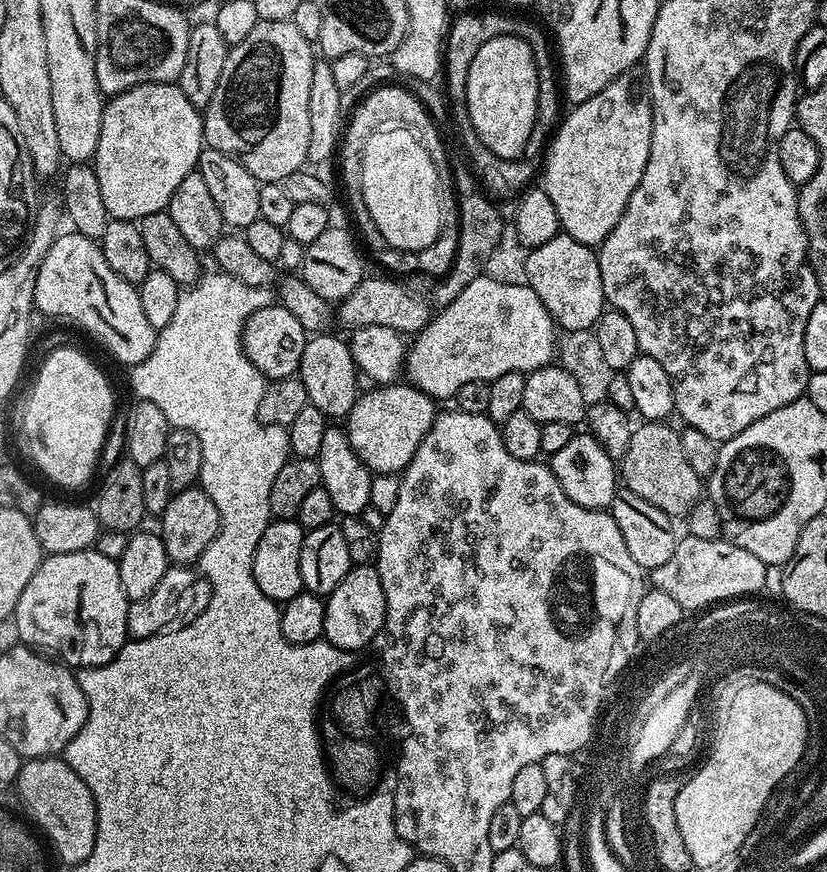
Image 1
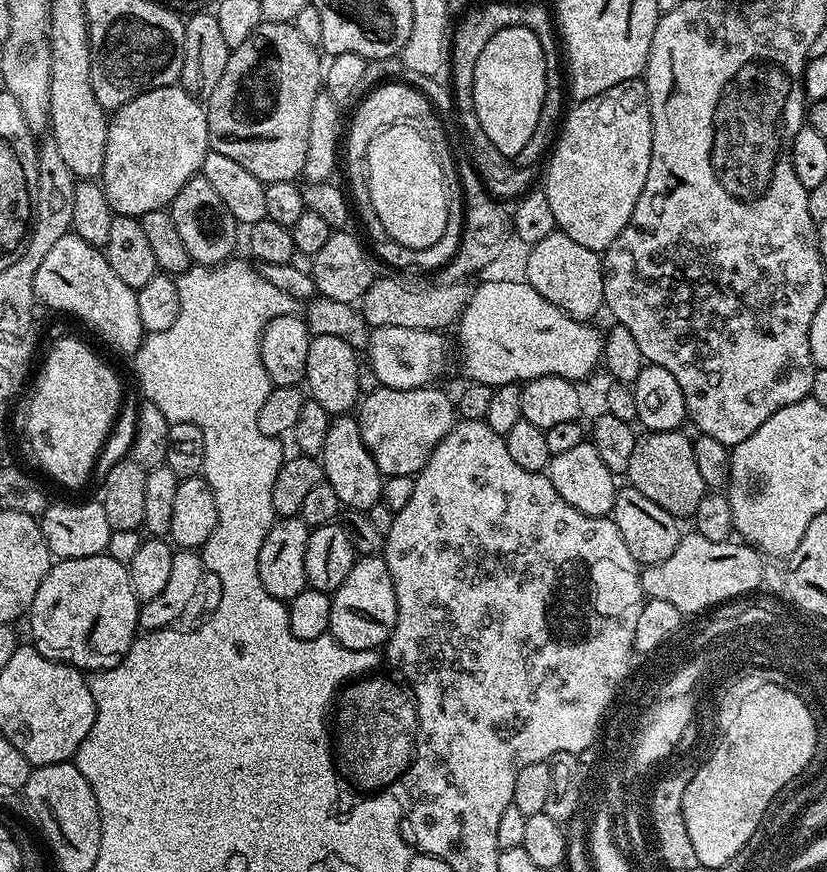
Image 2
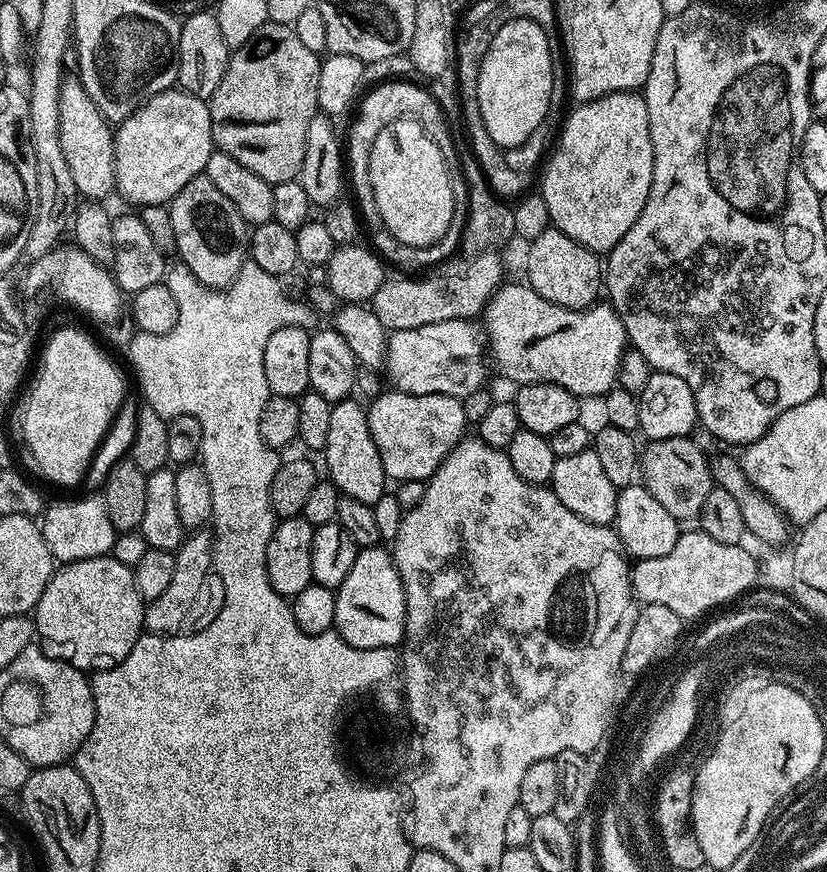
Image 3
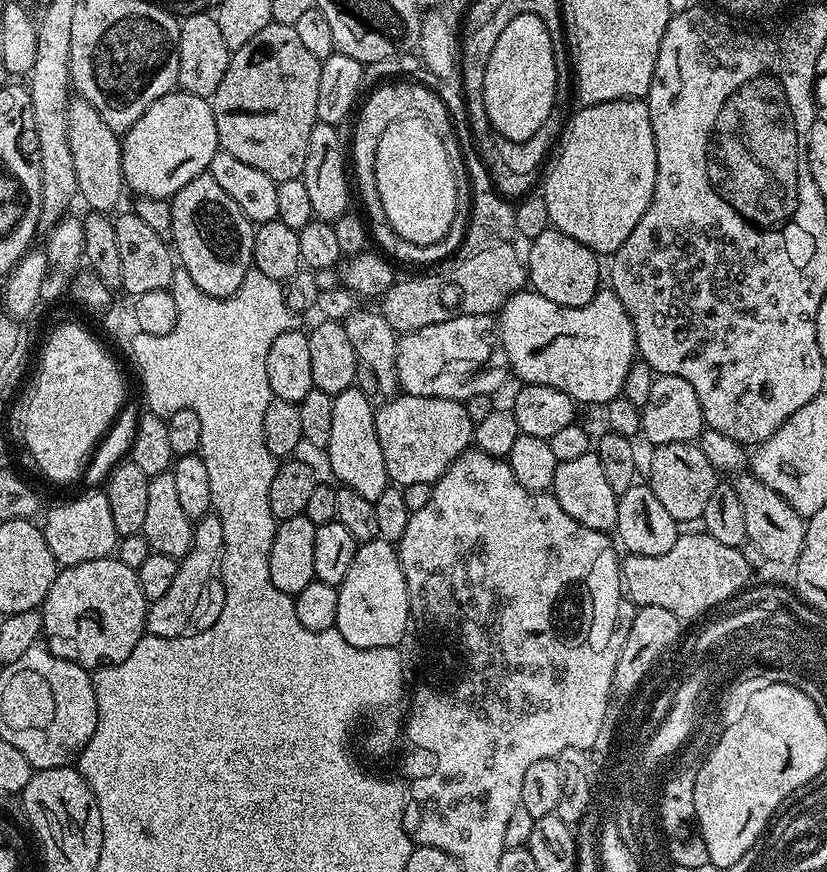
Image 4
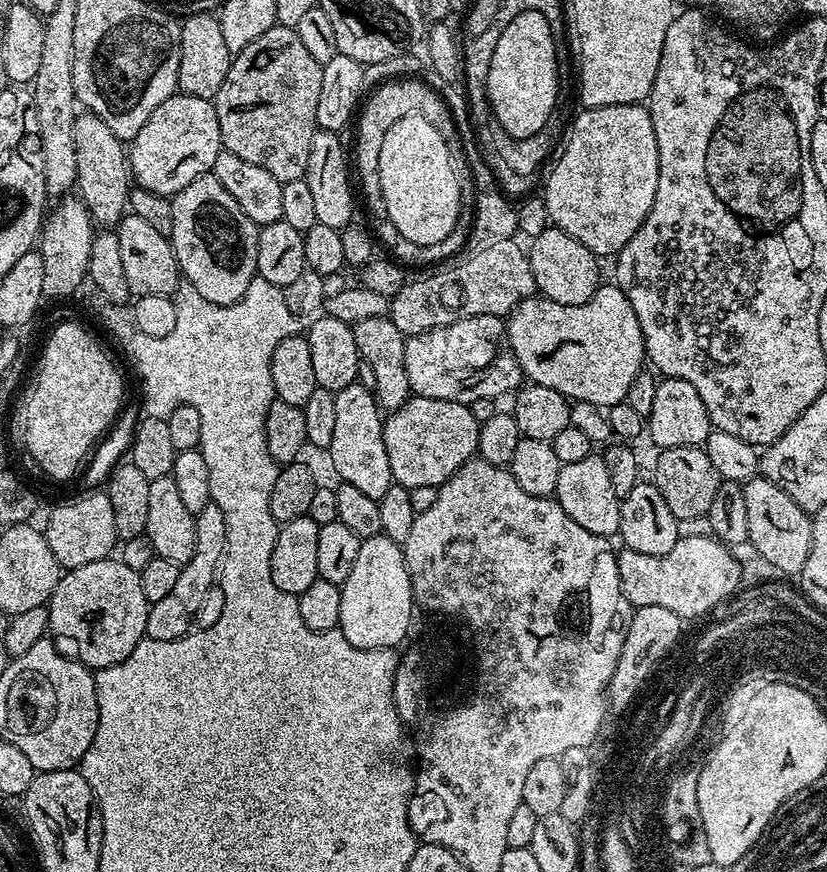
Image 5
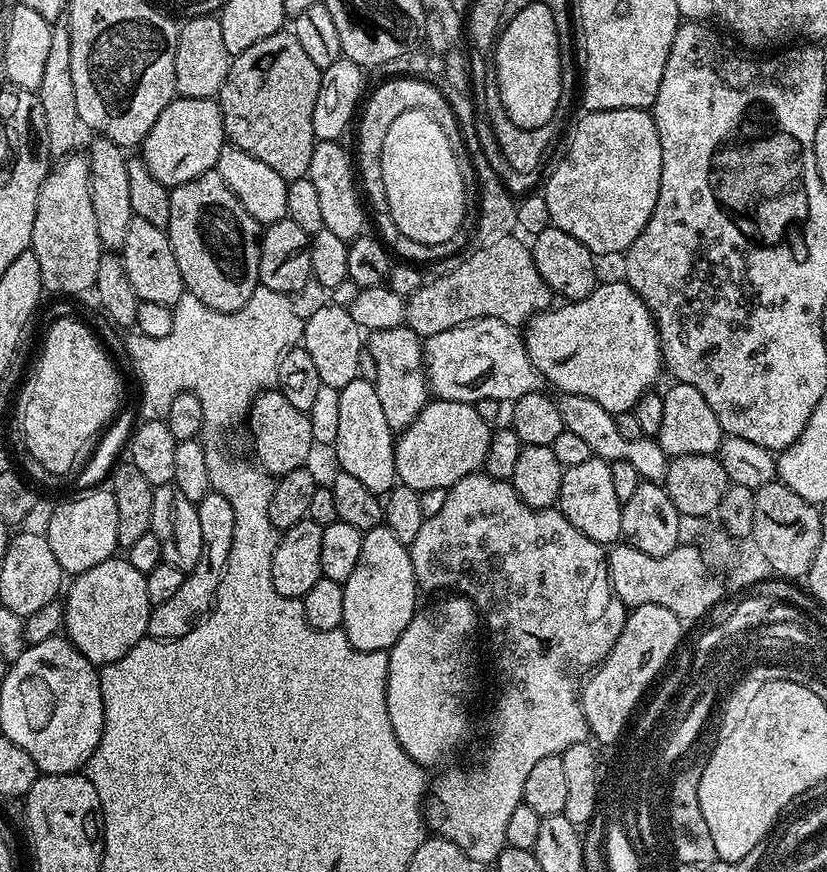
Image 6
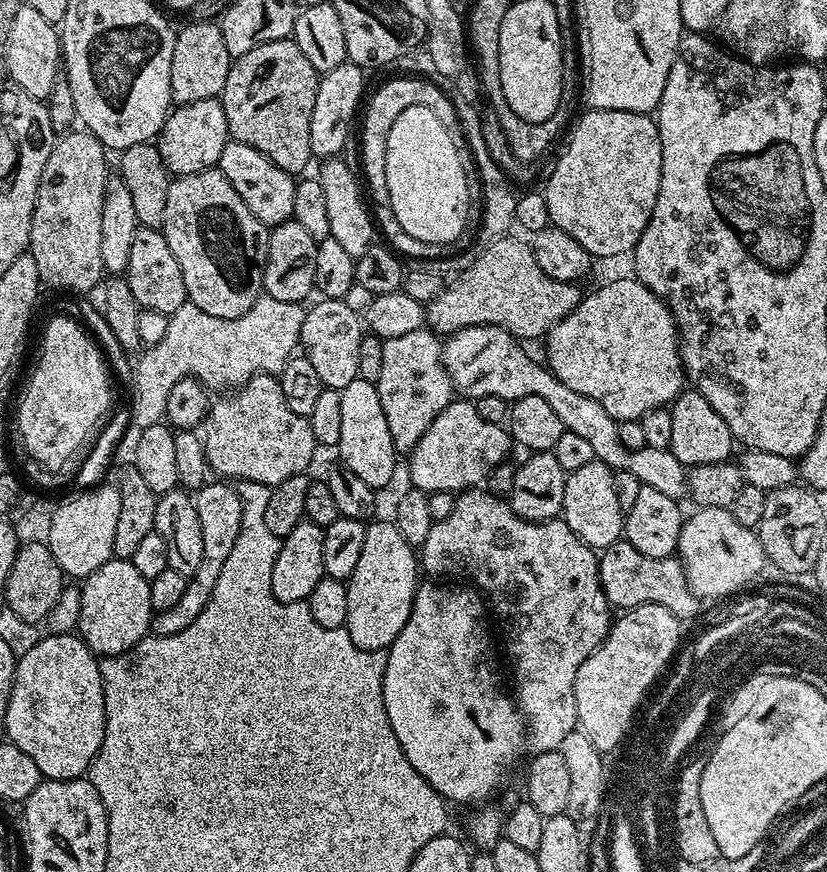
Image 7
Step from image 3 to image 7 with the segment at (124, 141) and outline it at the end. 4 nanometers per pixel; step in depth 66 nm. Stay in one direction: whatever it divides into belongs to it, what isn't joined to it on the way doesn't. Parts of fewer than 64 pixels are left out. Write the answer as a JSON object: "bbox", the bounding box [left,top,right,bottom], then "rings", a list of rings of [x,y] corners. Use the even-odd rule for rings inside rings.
{"bbox":[158,99,229,177],"rings":[[[219,99],[203,100],[193,104],[181,104],[169,111],[158,137],[158,147],[169,173],[178,177],[217,167],[229,139],[226,110]]]}

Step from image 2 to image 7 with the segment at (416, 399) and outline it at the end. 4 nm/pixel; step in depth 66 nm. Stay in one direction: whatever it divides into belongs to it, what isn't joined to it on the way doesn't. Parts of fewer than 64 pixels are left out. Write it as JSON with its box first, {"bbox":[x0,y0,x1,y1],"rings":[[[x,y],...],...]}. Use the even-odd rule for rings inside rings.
{"bbox":[407,399,514,494],"rings":[[[453,399],[446,410],[442,410],[442,414],[434,418],[426,434],[422,434],[407,457],[411,487],[420,488],[426,493],[453,494],[475,489],[480,479],[483,481],[489,473],[509,459],[508,451],[511,448],[514,448],[514,441],[504,424],[478,418],[478,410],[471,399]]]}

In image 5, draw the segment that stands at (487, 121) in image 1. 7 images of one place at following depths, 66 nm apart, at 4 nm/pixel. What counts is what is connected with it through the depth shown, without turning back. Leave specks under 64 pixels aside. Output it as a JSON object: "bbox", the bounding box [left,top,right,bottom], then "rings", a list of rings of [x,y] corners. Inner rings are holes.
{"bbox":[488,10,560,138],"rings":[[[526,10],[502,30],[488,71],[488,104],[494,120],[514,138],[530,138],[558,108],[560,83],[556,43],[550,22],[538,10]]]}

